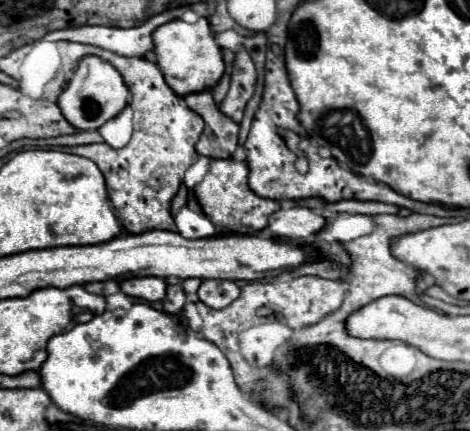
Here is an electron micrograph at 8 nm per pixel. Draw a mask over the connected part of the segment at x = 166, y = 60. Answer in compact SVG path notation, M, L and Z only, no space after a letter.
M201 17L195 23L175 19L165 25L159 25L153 31L153 43L155 43L153 51L157 57L157 65L161 67L167 85L181 97L185 97L187 93L199 93L211 89L223 75L225 65L223 65L221 49L215 43L209 21L205 17Z

